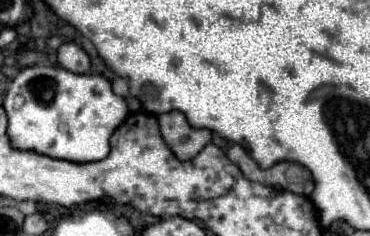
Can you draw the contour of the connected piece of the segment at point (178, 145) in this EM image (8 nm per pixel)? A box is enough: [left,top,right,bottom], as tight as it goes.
[158,111,212,161]

